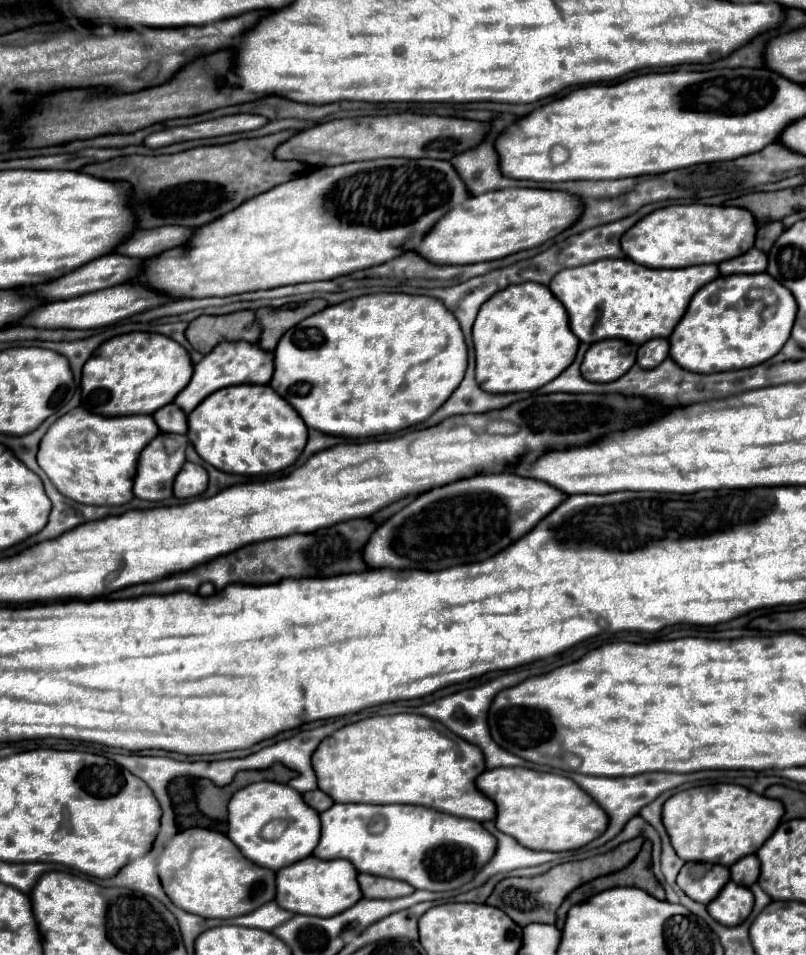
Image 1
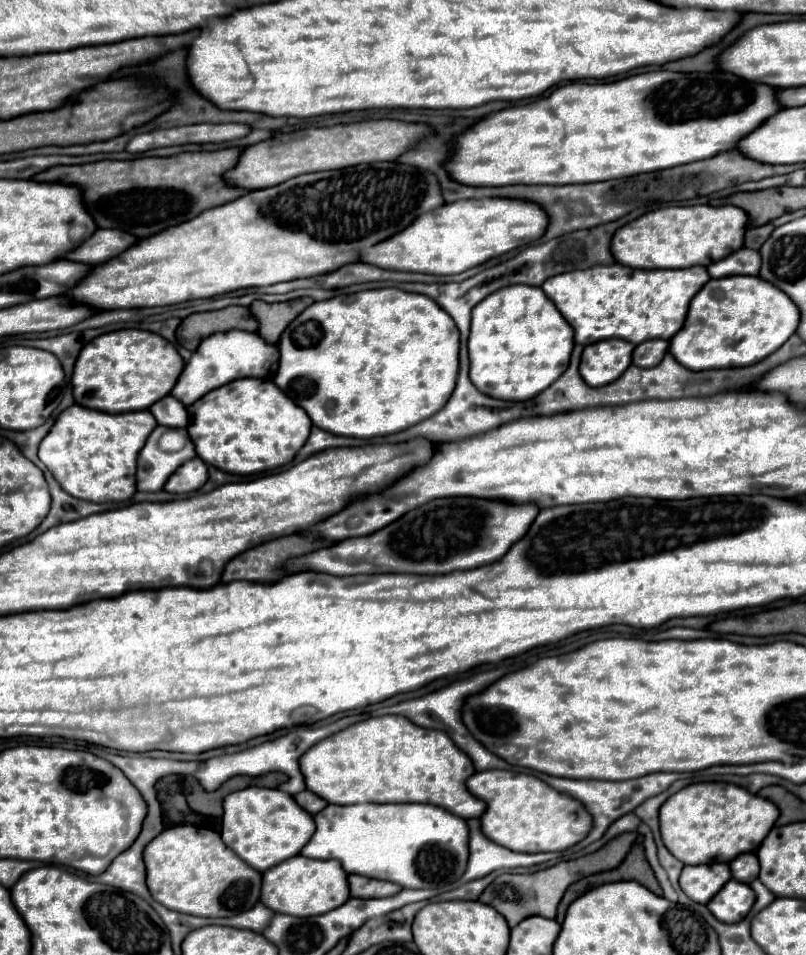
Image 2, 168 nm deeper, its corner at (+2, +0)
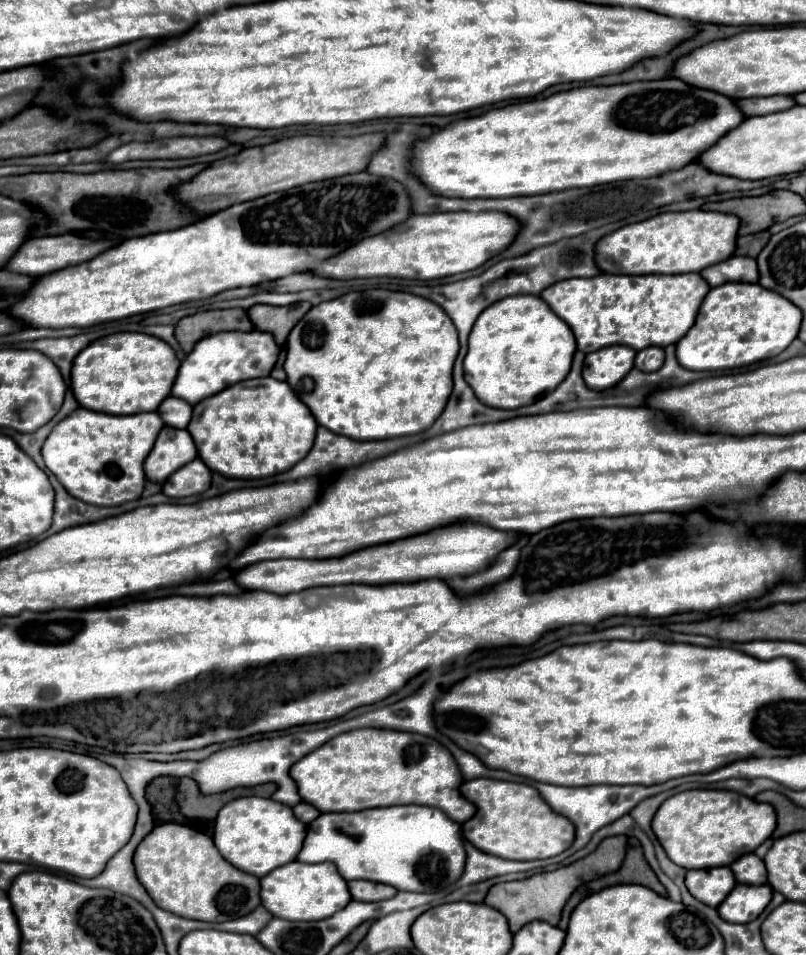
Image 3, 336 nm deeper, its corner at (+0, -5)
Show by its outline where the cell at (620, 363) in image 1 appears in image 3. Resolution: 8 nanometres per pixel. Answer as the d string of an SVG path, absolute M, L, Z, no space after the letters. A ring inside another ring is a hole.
M607 346L587 354L583 366L585 384L599 392L615 386L633 368L635 354L637 352L629 346Z

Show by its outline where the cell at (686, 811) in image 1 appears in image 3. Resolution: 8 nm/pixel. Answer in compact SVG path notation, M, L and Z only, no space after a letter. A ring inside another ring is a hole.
M731 790L679 792L659 806L659 814L655 814L653 822L655 836L667 856L687 870L729 866L735 858L755 852L757 846L771 838L775 826L777 820L771 804L755 802Z

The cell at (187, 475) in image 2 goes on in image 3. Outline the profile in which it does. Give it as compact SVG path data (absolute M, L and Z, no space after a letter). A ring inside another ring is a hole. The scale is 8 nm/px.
M195 458L163 482L163 494L171 498L185 498L203 494L209 486L211 486L211 470L203 464L201 458Z

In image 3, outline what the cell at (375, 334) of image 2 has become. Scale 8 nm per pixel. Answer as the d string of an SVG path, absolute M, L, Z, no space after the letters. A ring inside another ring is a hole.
M363 290L321 302L305 314L287 338L287 382L307 404L317 424L355 440L387 440L417 434L435 422L451 394L451 370L459 340L451 318L435 302L409 292Z

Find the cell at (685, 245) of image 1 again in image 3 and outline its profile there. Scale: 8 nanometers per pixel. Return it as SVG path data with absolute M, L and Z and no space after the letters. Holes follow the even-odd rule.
M665 212L649 220L627 224L607 236L595 246L595 262L607 274L681 274L701 272L715 262L733 256L739 218L721 212Z

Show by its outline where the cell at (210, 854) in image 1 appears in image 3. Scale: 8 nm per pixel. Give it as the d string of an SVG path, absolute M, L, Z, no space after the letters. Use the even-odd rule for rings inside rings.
M157 824L135 848L133 864L137 880L149 892L153 902L159 908L183 918L225 922L231 918L241 918L261 904L259 880L251 874L239 872L235 866L223 860L219 850L215 850L211 836L185 824Z

